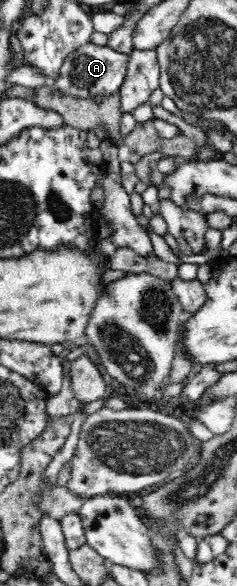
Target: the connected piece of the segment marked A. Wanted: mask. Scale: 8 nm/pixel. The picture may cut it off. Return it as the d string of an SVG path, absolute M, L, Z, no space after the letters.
M90 43L88 46L80 47L75 50L64 62L61 67L60 77L55 81L55 88L78 97L90 97L90 93L101 93L106 91L112 94L124 83L129 59L131 55L114 51L110 47L100 47Z

